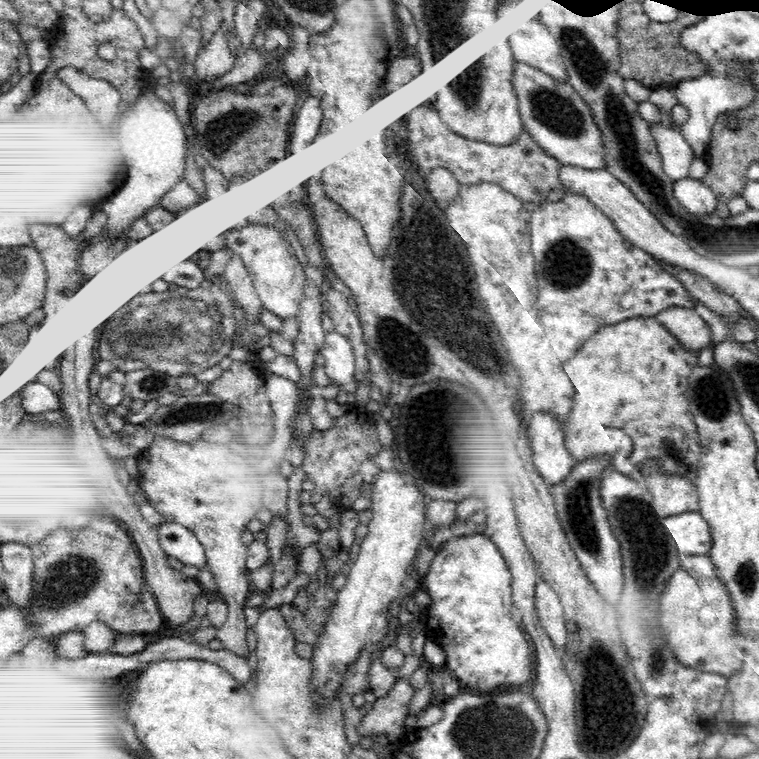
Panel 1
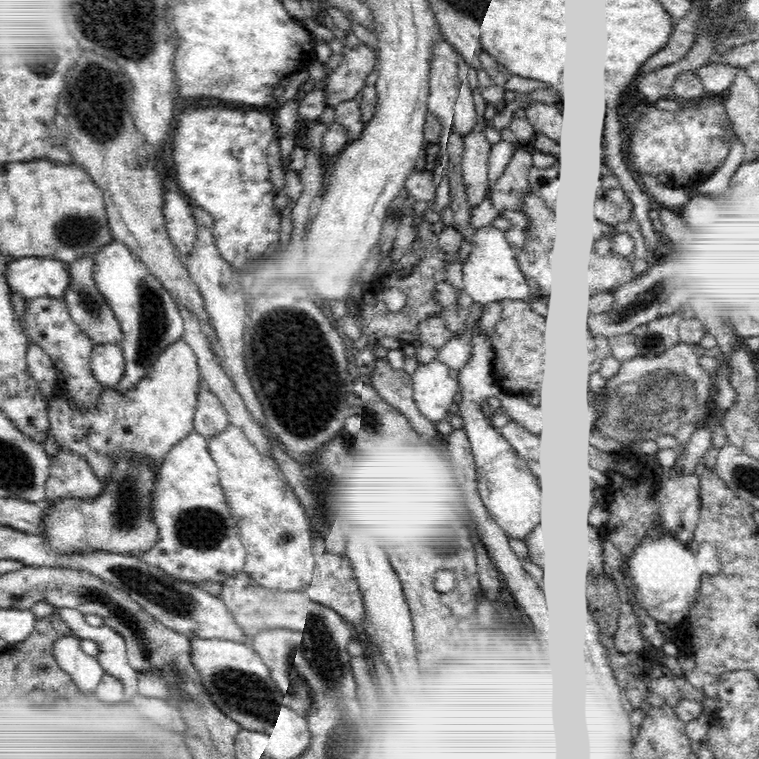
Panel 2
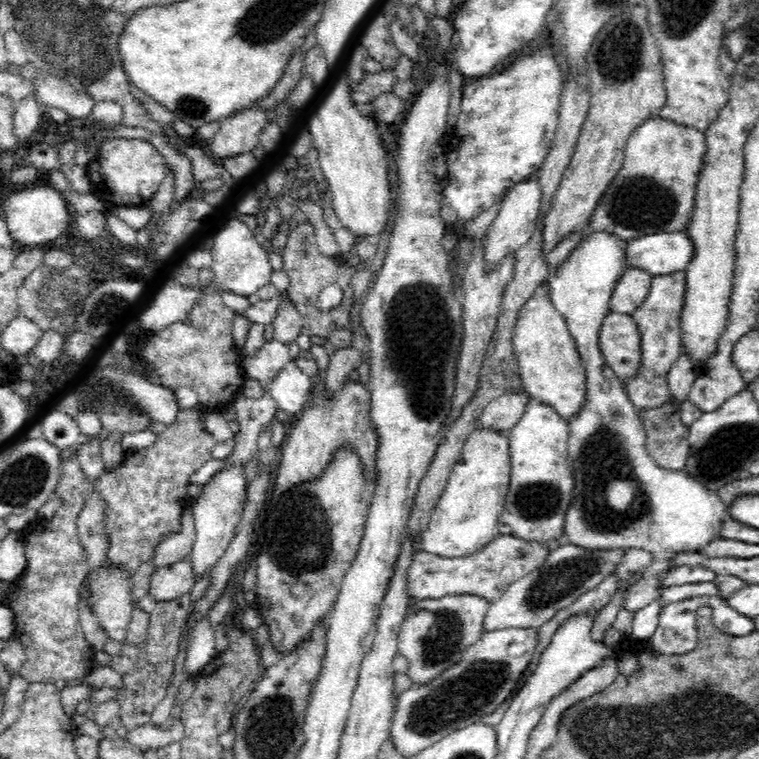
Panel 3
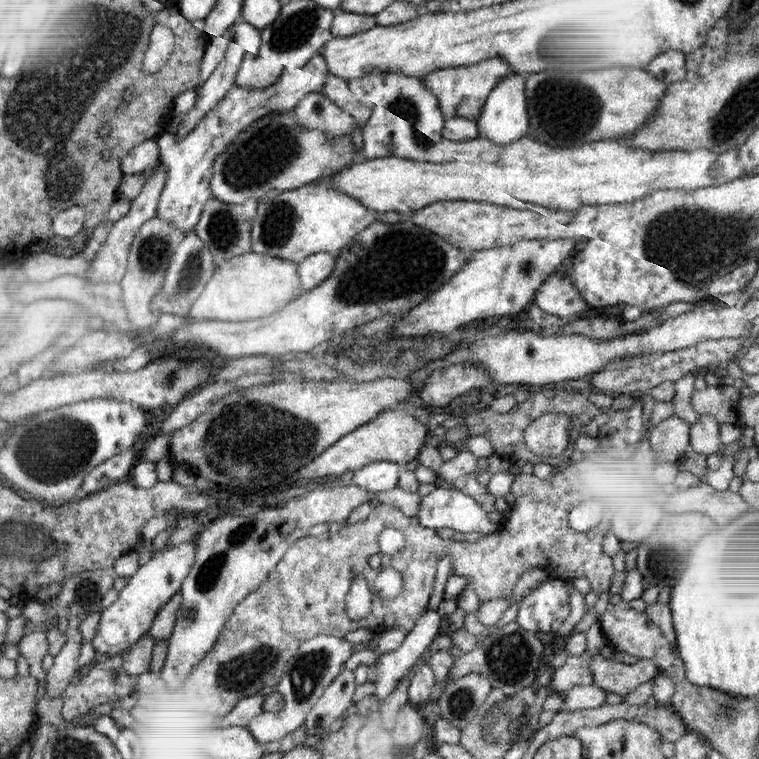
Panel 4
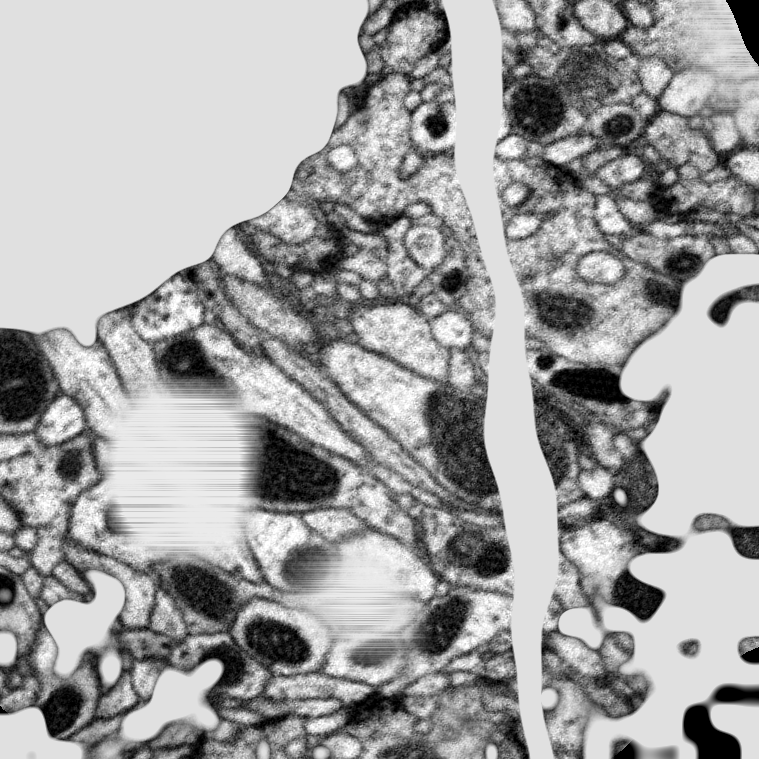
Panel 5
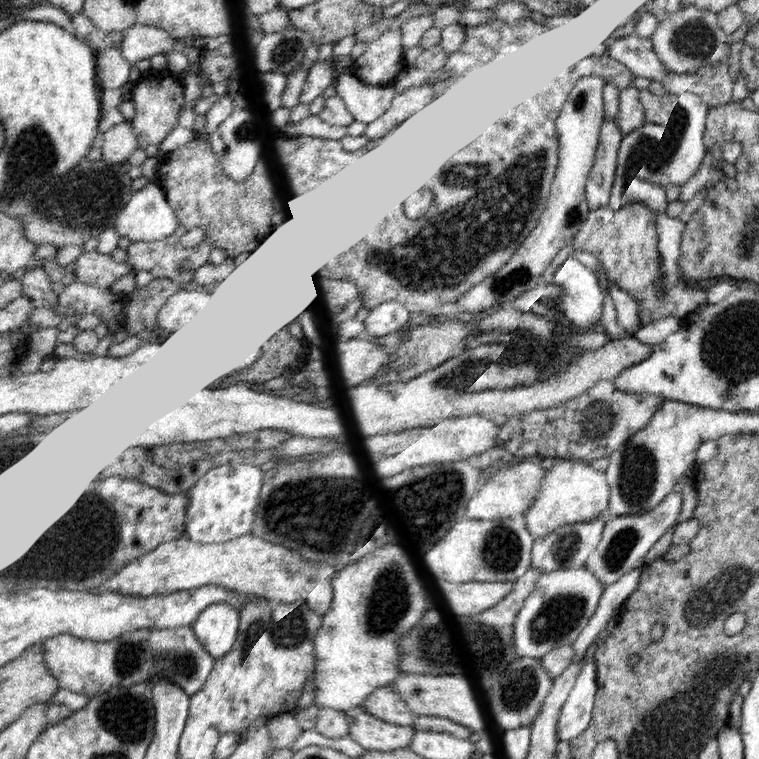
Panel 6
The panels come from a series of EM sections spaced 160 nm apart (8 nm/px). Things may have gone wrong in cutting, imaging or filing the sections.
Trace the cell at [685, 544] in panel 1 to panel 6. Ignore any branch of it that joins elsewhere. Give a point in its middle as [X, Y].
[217, 625]

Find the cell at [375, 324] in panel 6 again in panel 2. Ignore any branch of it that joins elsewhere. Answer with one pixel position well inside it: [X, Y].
[435, 384]

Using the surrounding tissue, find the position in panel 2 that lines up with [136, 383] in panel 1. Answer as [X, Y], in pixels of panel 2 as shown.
[663, 344]

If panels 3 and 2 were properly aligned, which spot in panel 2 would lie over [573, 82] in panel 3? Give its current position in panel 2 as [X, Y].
[150, 106]

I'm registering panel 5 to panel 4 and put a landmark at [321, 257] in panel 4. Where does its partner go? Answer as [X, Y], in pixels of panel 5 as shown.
[297, 517]

